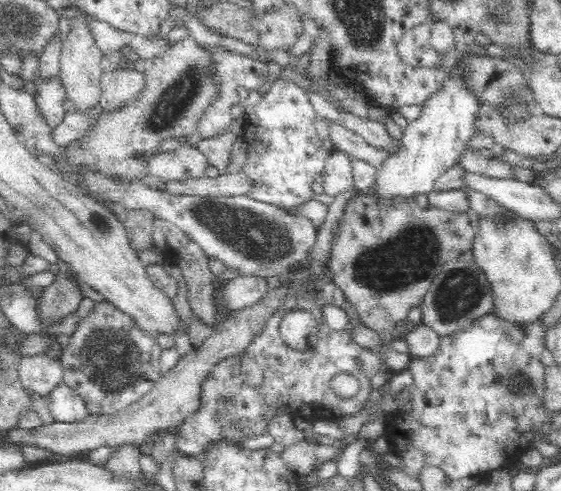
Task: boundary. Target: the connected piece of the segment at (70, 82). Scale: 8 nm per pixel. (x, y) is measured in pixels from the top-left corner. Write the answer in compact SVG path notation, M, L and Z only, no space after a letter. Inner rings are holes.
M73 20L70 22L70 32L66 38L61 39L62 46L60 47L59 55L59 83L63 87L65 99L71 100L75 111L73 113L85 113L93 107L97 107L100 103L101 88L100 79L103 75L101 69L101 52L95 46L89 28L81 22L81 20Z

